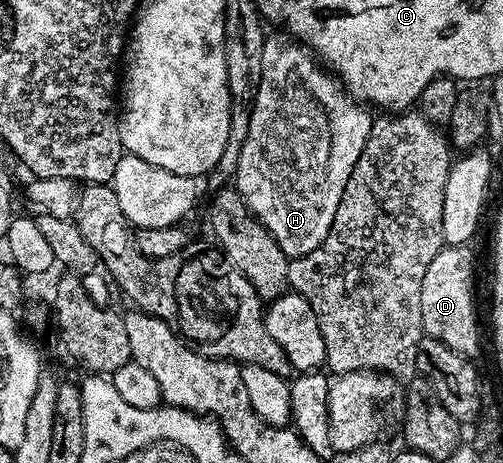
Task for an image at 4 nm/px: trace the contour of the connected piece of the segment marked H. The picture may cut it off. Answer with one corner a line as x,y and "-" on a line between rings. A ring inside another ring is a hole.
286,32
264,37
257,85
250,103
248,136
241,148
233,186
288,259
313,252
325,240
333,216
337,216
345,184
371,135
372,115
362,109
366,110
326,69
317,65
315,55
302,42
296,42

